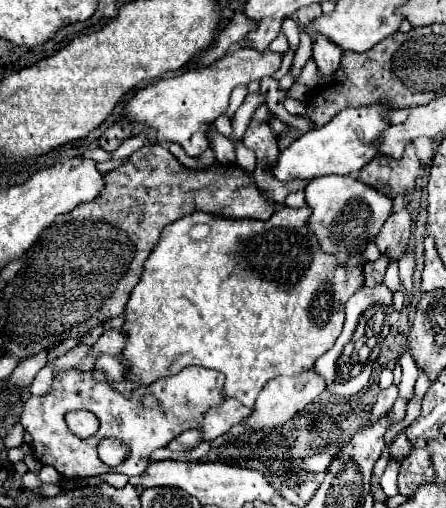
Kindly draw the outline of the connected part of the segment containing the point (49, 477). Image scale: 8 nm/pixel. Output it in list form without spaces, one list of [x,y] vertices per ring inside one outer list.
[[[44,465],[42,471],[38,473],[38,477],[42,479],[42,483],[58,483],[62,477],[56,469],[52,469],[52,465]]]

